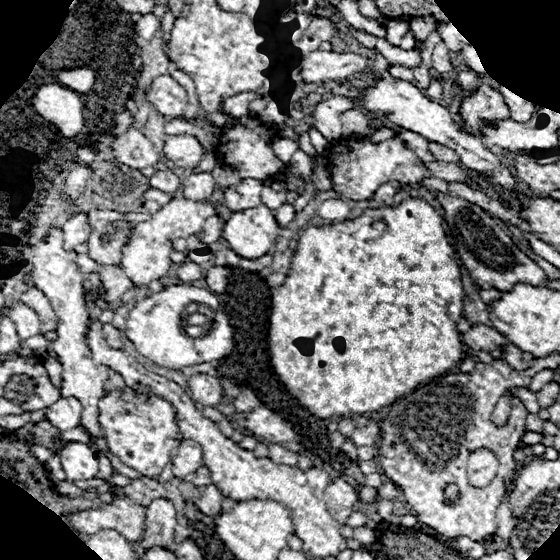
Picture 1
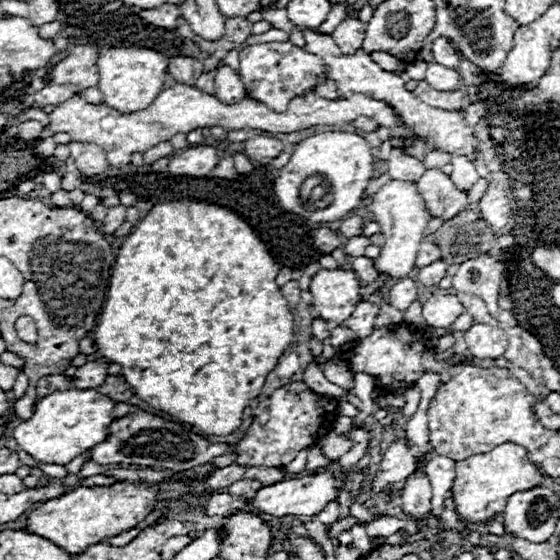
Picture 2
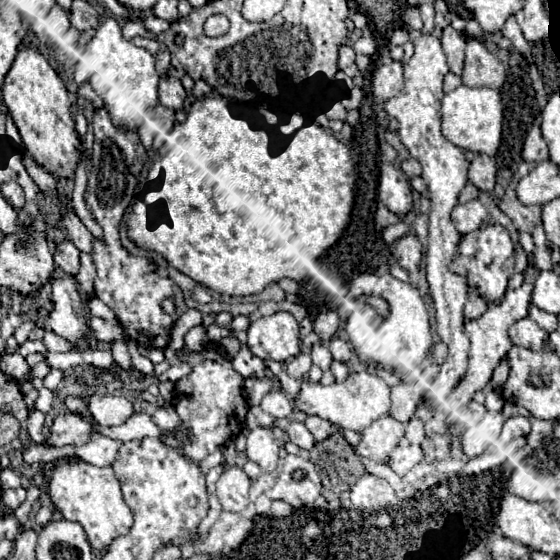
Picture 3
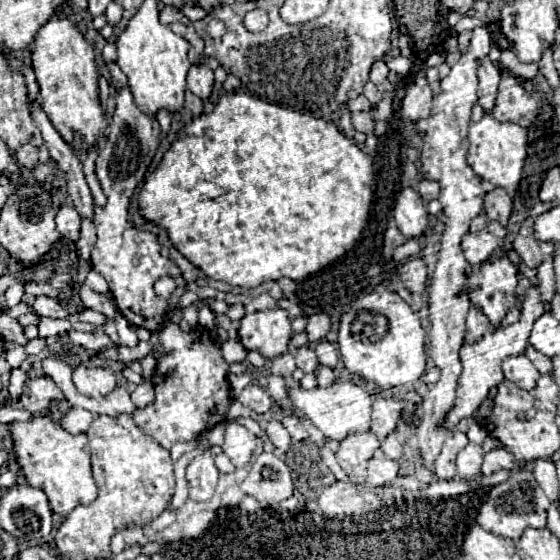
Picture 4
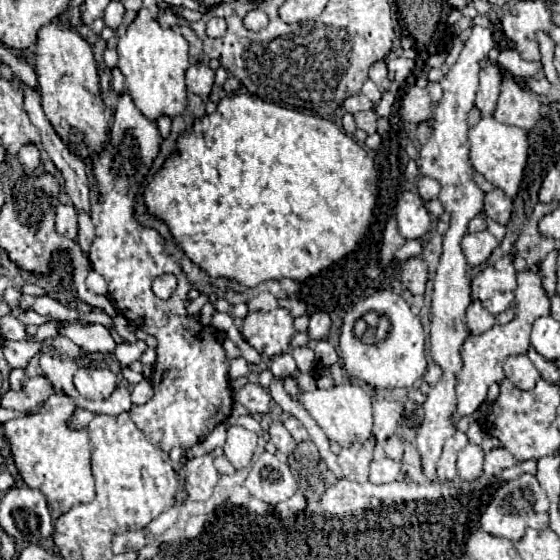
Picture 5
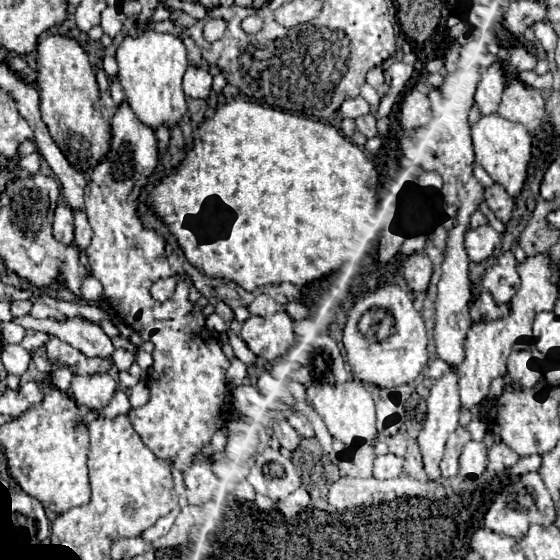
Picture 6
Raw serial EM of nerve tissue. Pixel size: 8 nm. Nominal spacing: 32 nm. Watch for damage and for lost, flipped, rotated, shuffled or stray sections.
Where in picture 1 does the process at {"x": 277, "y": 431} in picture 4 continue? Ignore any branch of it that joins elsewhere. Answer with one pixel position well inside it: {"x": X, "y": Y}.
{"x": 167, "y": 181}

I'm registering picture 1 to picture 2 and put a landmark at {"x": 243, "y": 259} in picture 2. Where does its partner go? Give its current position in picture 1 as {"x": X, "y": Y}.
{"x": 293, "y": 320}

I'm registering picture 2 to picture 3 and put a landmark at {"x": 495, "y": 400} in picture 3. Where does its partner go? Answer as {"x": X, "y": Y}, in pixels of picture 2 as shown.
{"x": 414, "y": 70}

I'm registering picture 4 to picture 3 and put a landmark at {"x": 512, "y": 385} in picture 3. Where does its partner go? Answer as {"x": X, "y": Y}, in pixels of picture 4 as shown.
{"x": 497, "y": 419}

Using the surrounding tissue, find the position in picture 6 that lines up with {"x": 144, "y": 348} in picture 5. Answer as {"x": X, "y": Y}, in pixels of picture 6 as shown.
{"x": 142, "y": 353}

